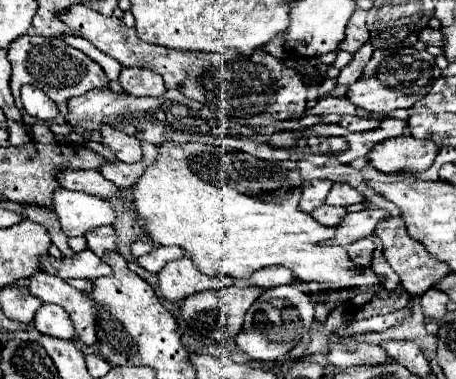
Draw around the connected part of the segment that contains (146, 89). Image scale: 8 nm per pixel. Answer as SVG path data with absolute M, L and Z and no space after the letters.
M122 68L120 72L120 84L124 92L132 96L156 96L162 98L166 92L162 76L148 68Z

